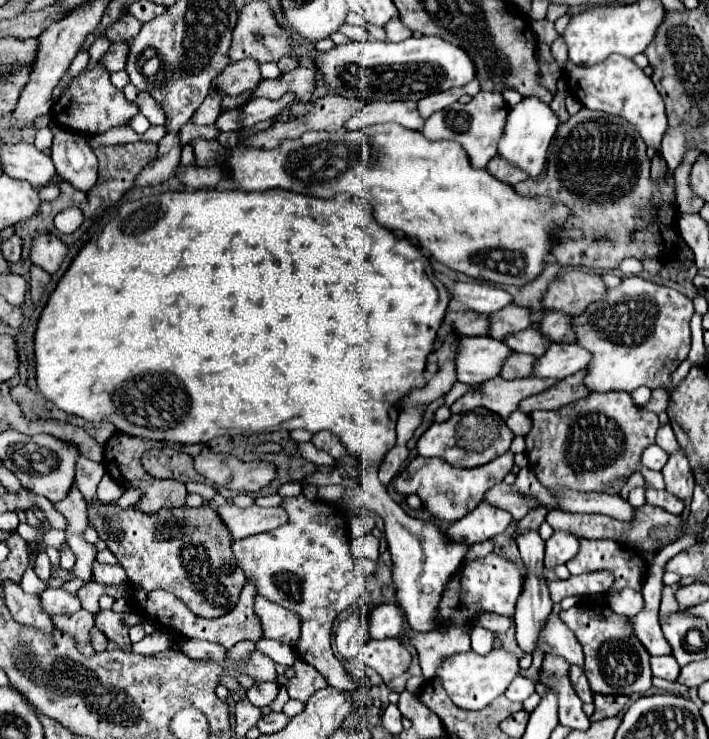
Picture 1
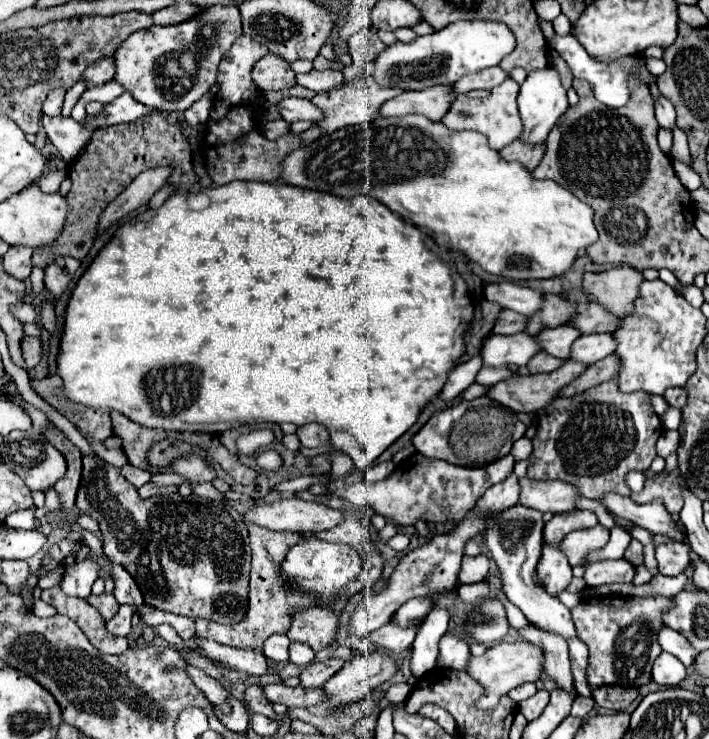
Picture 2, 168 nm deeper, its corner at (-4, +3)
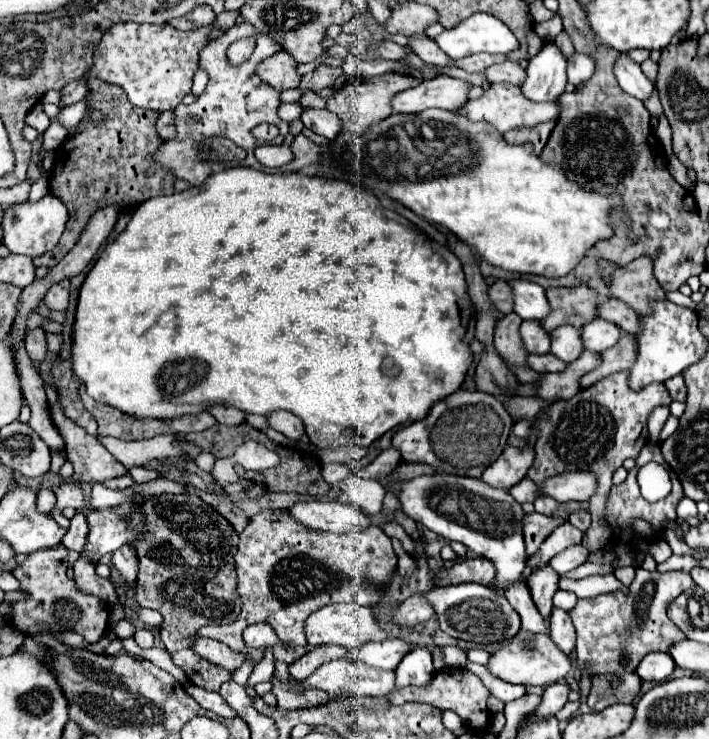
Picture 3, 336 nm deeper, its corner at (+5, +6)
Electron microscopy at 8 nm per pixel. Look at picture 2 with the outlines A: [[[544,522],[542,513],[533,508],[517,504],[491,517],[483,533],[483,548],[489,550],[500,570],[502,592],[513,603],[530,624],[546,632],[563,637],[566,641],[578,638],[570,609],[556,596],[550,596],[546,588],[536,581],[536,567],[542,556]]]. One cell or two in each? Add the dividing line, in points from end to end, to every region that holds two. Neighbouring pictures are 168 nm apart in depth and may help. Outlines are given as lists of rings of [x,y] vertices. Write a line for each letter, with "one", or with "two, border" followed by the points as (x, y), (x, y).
A: one

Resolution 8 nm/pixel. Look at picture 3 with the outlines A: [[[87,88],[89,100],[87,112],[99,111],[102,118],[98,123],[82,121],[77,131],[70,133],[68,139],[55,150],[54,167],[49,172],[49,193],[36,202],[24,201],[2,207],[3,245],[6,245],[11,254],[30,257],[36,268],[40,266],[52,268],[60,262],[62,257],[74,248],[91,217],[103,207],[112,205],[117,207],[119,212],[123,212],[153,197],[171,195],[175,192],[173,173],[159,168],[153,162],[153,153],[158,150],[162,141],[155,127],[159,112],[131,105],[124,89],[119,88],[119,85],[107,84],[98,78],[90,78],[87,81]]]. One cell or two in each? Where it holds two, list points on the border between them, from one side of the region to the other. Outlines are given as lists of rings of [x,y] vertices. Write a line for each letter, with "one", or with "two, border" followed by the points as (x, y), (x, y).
A: two, border (49, 193), (57, 196), (66, 205), (69, 215), (58, 242), (33, 260)

